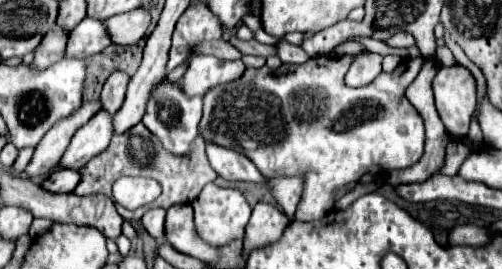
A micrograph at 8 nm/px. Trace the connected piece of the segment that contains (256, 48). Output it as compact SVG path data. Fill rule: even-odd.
M232 35L228 39L242 55L262 55L262 57L270 57L270 55L276 55L276 49L272 45L264 45L264 43L258 43L256 39L250 39L250 41L240 41L236 35Z

